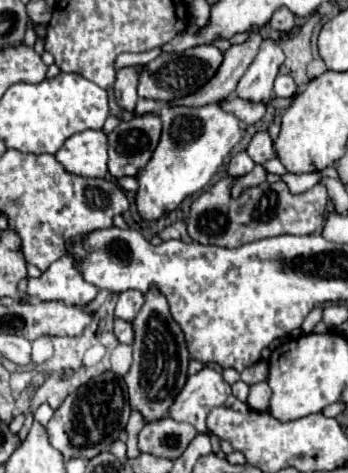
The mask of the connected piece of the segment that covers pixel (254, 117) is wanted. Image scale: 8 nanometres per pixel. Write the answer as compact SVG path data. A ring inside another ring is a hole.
M236 94L228 96L222 102L222 108L226 108L226 112L234 112L234 116L238 116L238 120L240 120L240 124L244 128L254 124L254 122L258 122L264 116L264 112L266 112L264 104L252 104L252 102L240 100Z

